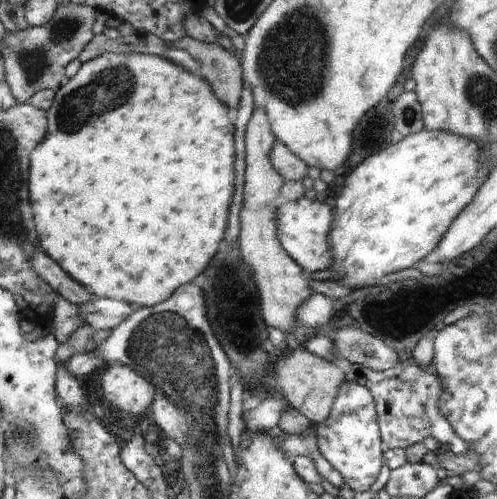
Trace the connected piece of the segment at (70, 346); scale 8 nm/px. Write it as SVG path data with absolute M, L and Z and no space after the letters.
M84 324L66 343L60 344L58 360L64 363L79 353L97 350L110 339L112 332L111 329L98 329L92 324Z

